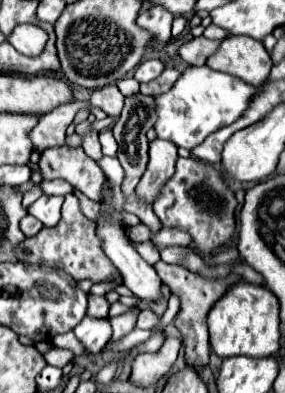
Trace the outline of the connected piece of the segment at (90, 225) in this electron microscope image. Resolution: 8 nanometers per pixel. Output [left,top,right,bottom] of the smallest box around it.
[16,194,122,284]

